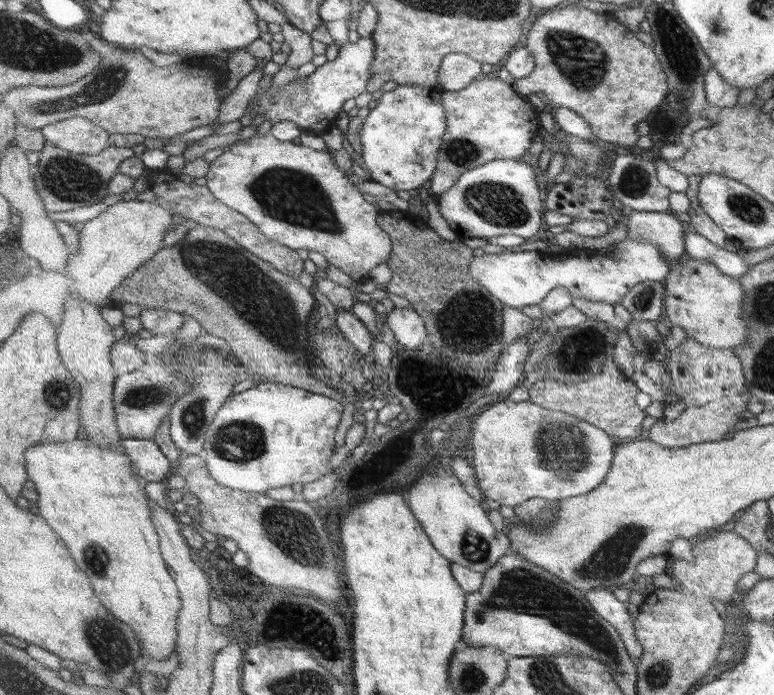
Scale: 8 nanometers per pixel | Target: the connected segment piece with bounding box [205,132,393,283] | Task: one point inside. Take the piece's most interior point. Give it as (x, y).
(299, 197)

